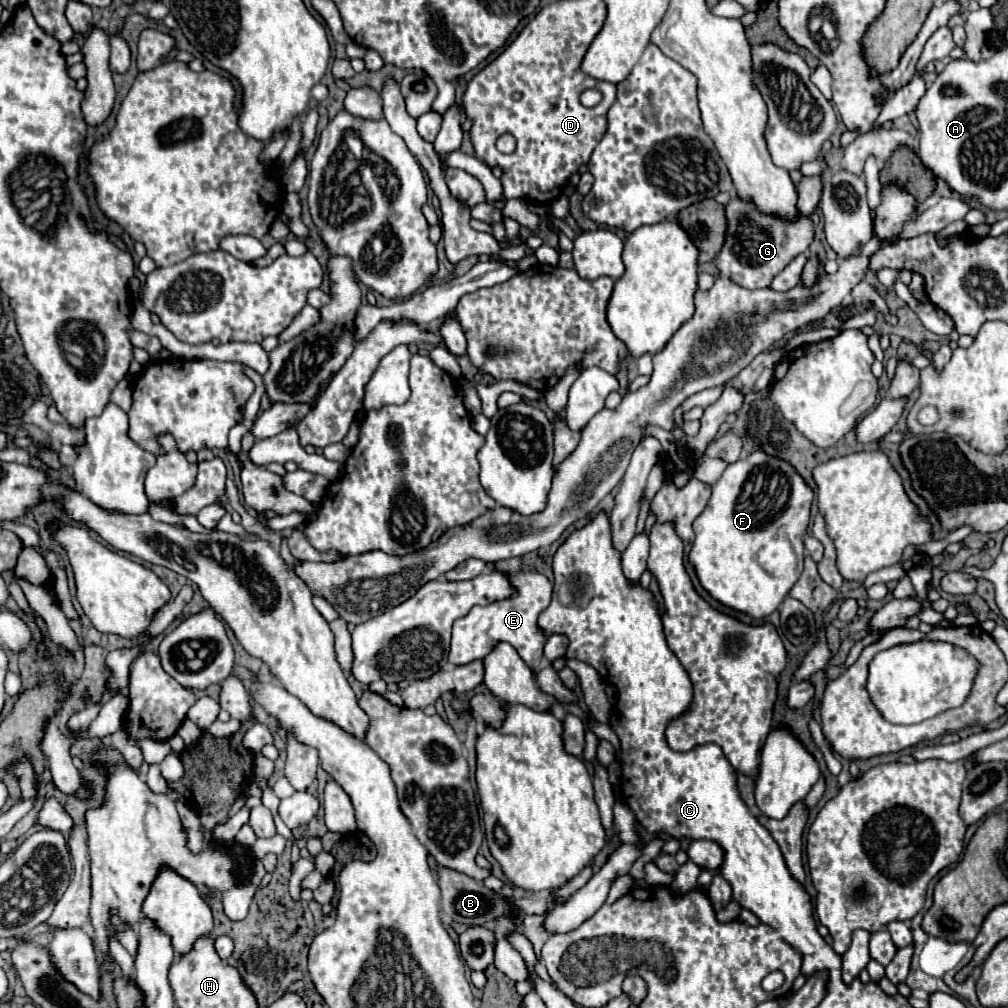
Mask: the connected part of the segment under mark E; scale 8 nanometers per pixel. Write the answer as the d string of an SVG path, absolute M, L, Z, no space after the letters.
M517 572L509 574L511 584L517 588L515 598L505 598L499 602L493 602L489 606L473 606L467 616L453 622L453 636L451 636L451 650L449 650L449 662L469 664L473 660L481 660L491 652L491 646L495 642L509 642L517 654L525 660L531 668L543 666L543 646L547 642L547 634L539 626L537 618L539 614L551 604L553 596L553 584L537 572Z

